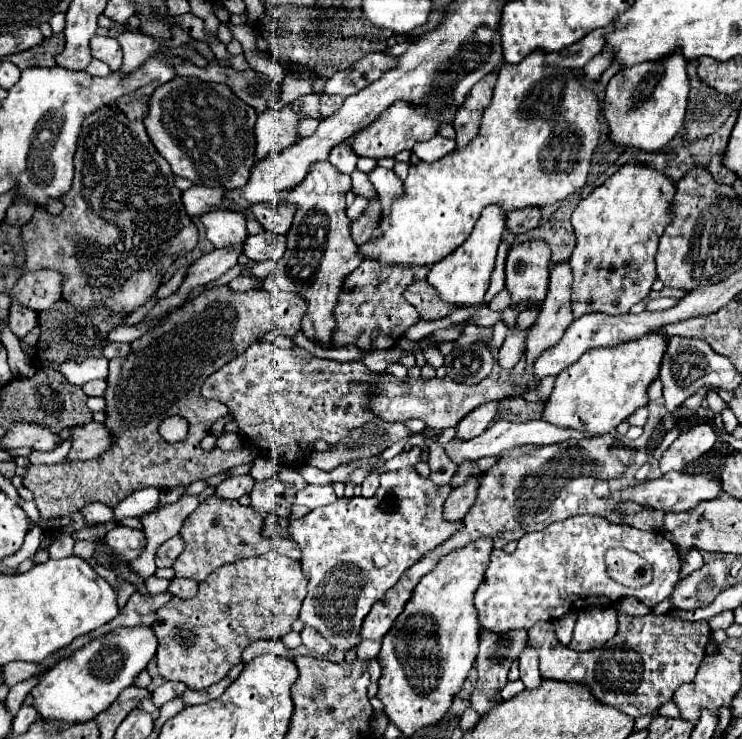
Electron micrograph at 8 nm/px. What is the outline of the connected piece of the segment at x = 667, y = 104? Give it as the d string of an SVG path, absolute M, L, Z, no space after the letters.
M681 53L661 61L639 63L629 69L617 71L607 85L603 101L603 117L609 127L609 137L617 147L641 149L655 153L665 147L681 129L685 119L689 93L687 61Z

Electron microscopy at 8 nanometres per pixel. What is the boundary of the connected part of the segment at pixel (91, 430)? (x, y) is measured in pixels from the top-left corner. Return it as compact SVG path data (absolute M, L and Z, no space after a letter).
M87 423L71 427L69 461L87 461L99 457L111 445L111 437L103 423Z

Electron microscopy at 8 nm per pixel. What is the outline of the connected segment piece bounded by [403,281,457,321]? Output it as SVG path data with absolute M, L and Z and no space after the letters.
M415 281L413 285L409 285L403 291L403 297L419 311L421 319L425 319L425 321L441 319L441 317L445 317L457 309L455 305L441 301L437 291L431 289L431 285L427 281Z

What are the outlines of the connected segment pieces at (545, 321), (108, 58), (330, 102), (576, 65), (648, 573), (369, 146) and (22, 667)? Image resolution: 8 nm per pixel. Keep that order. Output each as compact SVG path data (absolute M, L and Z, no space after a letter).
M569 261L553 265L547 299L545 299L545 303L543 303L543 309L541 309L541 313L539 313L539 319L535 321L535 325L533 325L533 329L531 329L529 337L527 337L527 355L525 355L525 357L527 357L527 369L525 369L525 375L523 375L525 385L537 383L537 379L533 377L533 361L535 361L545 349L549 349L551 345L557 345L557 341L561 341L563 333L567 331L567 325L571 325L571 321L573 321L573 317L571 317L571 283L573 283L573 275L571 275Z
M93 37L91 39L91 53L95 59L105 61L111 69L121 67L121 45L117 43L117 39Z
M321 93L321 105L319 105L319 117L325 119L329 115L333 115L343 103L343 97L337 97L337 95L327 95L327 93Z
M603 29L591 31L583 41L577 41L563 51L557 53L547 53L545 61L551 67L561 67L561 69L581 69L587 61L591 61L601 49L603 49Z
M609 549L605 553L605 563L613 581L621 581L625 587L643 587L653 579L651 567L633 551Z
M395 103L391 105L375 123L371 123L367 129L359 131L355 137L353 137L353 151L361 157L371 157L371 159L383 159L383 157L395 157L397 153L401 151L411 151L413 145L417 141L427 141L429 137L435 137L437 135L437 127L441 123L435 121L435 119L429 119L429 117L421 117L409 103Z
M17 661L17 663L5 665L3 667L3 683L13 687L19 681L25 681L25 679L41 673L43 669L47 669L45 663L21 663L21 661Z

